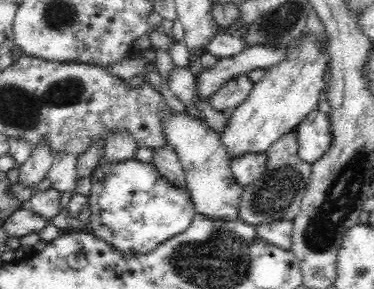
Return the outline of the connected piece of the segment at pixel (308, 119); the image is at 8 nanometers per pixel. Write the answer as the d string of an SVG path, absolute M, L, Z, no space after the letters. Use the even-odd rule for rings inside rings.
M318 109L306 114L304 120L293 130L296 131L299 157L310 166L327 152L332 141L328 113L322 113Z

